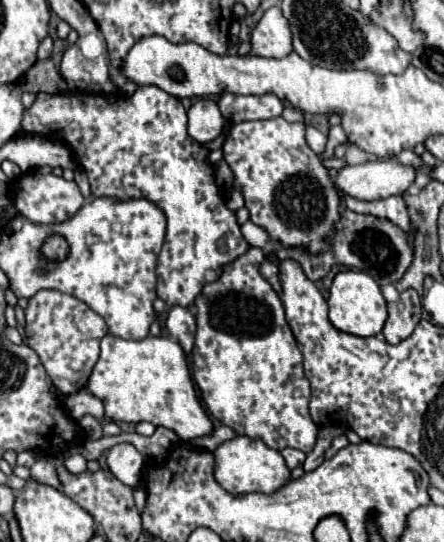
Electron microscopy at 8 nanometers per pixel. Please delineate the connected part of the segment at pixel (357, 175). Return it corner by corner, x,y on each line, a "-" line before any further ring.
367,161
363,165
347,165
339,171
335,185
363,201
401,195
415,179
415,169
393,161

